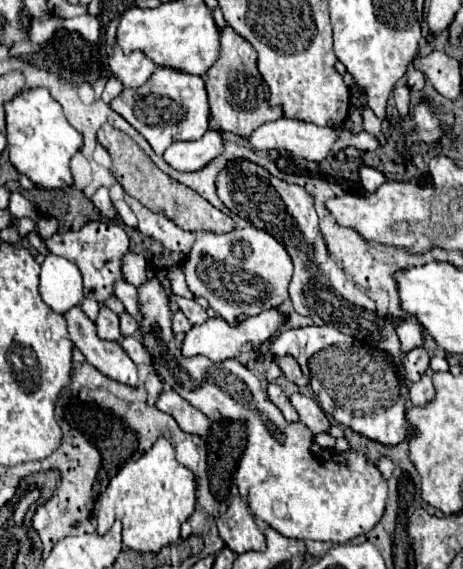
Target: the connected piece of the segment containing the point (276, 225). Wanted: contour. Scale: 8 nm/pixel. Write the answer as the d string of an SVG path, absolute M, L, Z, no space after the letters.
M236 158L218 172L216 194L230 208L230 212L236 210L240 218L250 220L252 226L270 232L284 244L294 262L290 298L298 314L310 316L316 326L334 326L340 332L348 332L356 340L368 340L374 348L388 352L400 366L400 340L394 324L388 318L378 316L376 304L346 278L344 270L328 254L318 232L318 216L312 198L302 186L274 178L268 170L250 160Z

